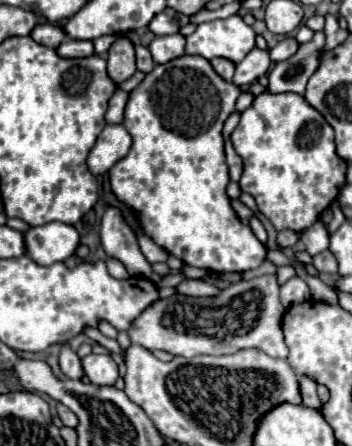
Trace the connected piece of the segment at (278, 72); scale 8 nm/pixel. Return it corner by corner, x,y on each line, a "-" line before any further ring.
317,31
313,41
309,45
301,45
301,49
289,59
275,63
275,67
269,73
269,91
271,93
303,93
309,77
319,65
319,49
325,45
325,33

